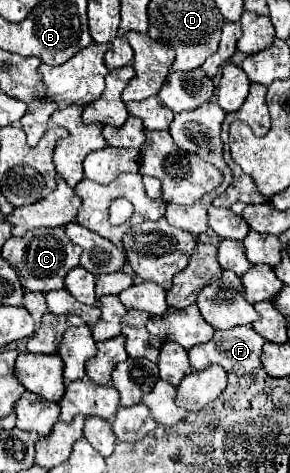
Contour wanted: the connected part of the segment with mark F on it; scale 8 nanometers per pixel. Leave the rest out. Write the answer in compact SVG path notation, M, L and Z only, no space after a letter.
M251 325L215 331L209 343L197 345L189 351L191 369L203 371L211 365L221 365L227 373L249 375L261 367L263 343L265 339L257 335Z

